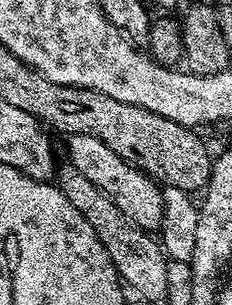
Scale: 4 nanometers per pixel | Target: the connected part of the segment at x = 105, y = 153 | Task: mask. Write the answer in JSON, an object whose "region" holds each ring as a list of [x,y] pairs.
{"region":[[[70,135],[66,140],[66,151],[70,154],[67,155],[68,161],[76,165],[76,169],[80,169],[80,173],[84,173],[84,177],[88,177],[92,185],[96,185],[96,189],[104,192],[112,201],[112,205],[116,205],[116,209],[120,209],[120,213],[128,217],[128,221],[148,232],[160,227],[163,188],[151,176],[139,167],[133,167],[128,161],[124,161],[124,157],[112,153],[112,149],[108,149],[108,145],[104,145],[104,141],[96,137]]]}

